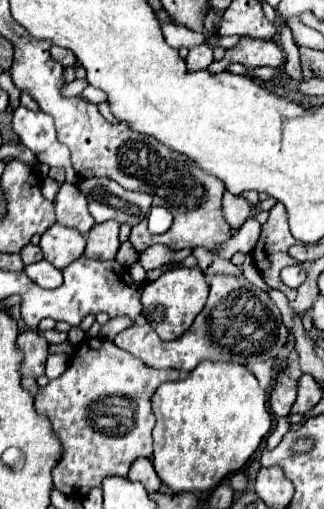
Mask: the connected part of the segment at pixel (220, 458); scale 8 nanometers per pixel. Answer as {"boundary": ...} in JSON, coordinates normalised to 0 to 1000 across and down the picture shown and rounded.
{"boundary":[[[614,713],[571,745],[503,752],[466,780],[466,800],[485,819],[472,843],[472,914],[491,941],[534,965],[639,969],[670,957],[713,925],[738,925],[787,890],[806,862],[836,843],[836,815],[818,800],[818,768],[799,760],[787,737],[731,713]]]}

